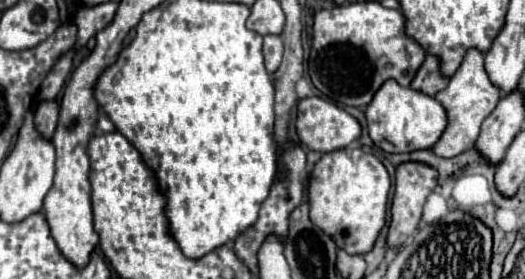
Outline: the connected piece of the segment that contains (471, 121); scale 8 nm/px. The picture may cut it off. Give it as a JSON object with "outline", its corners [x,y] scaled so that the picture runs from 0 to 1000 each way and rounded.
{"outline":[[[895,172],[888,186],[872,258],[857,280],[857,301],[830,337],[830,351],[853,401],[853,452],[823,538],[834,545],[834,559],[857,566],[857,559],[872,559],[872,552],[903,530],[907,495],[914,480],[914,452],[945,387],[952,344],[956,344],[956,323],[933,294],[930,265],[922,251],[922,194],[907,172]]]}

